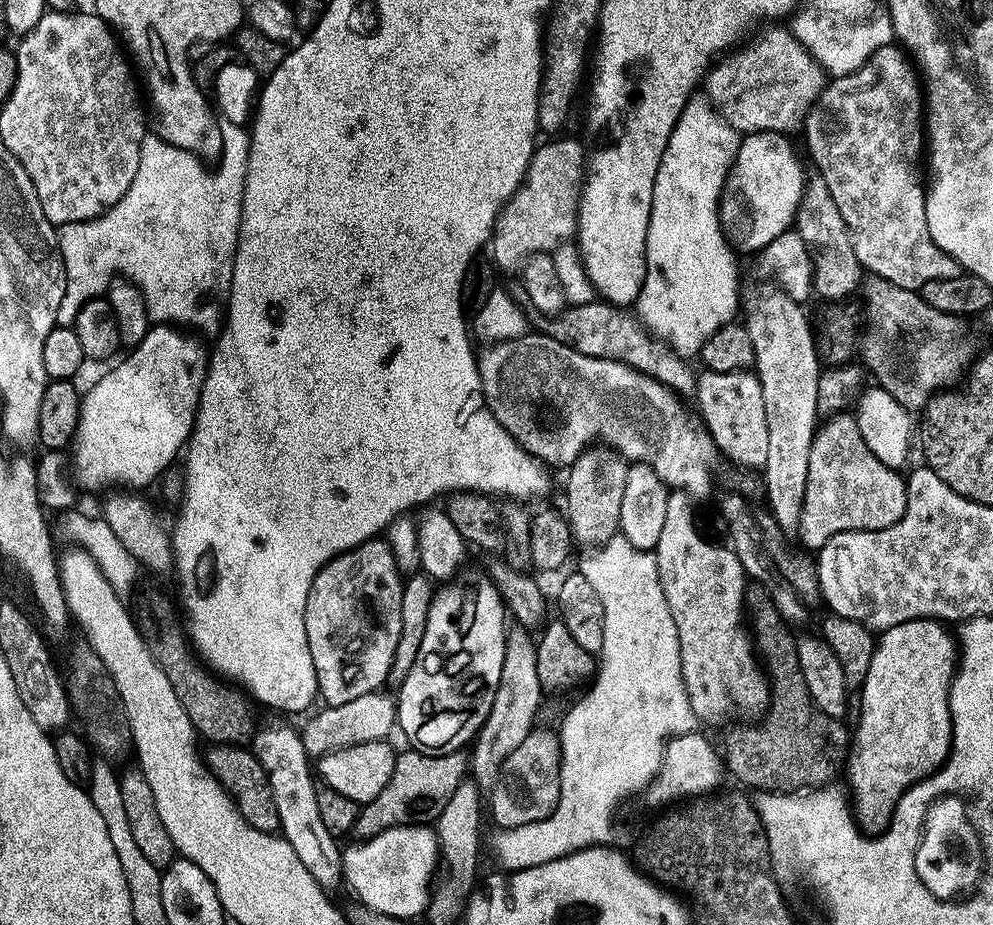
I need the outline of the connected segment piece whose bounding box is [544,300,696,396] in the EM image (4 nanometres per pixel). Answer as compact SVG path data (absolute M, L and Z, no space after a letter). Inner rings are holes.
M593 300L565 307L563 312L545 321L545 335L586 354L587 357L600 357L607 360L622 360L644 376L654 377L660 384L679 395L691 395L695 391L695 371L683 357L679 357L664 341L652 336L639 319L627 309L612 305L607 301Z

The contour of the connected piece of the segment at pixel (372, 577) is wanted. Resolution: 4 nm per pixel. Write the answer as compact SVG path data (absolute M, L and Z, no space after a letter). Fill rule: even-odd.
M373 538L354 546L350 550L340 553L333 558L314 578L310 586L310 594L306 598L306 642L310 646L310 658L314 658L314 674L316 675L316 691L319 699L327 706L343 706L345 702L354 702L354 698L362 698L362 694L383 689L385 687L388 671L394 662L394 650L398 650L398 637L402 635L402 590L404 580L398 566L395 564L394 554L384 538Z

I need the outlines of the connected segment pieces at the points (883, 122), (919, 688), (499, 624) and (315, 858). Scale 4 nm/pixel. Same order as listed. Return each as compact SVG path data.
M891 43L874 50L858 70L829 79L804 116L803 132L808 152L816 163L815 171L829 187L830 196L848 230L857 262L865 273L881 276L899 288L913 290L931 280L961 275L960 265L932 241L926 226L926 184L922 179L922 145L926 140L922 127L922 84L903 47Z
M911 620L902 622L893 628L883 629L876 640L876 649L870 658L870 666L866 670L864 684L858 690L860 696L860 717L856 720L856 732L851 733L850 747L846 752L846 768L848 764L848 784L852 787L852 804L854 809L854 819L864 834L880 834L887 829L892 821L892 815L896 812L896 801L901 800L908 789L919 784L920 781L933 776L941 766L948 760L948 753L952 750L952 715L948 705L948 695L952 685L952 677L956 675L956 665L958 663L958 644L947 632L945 625L939 620Z
M484 574L468 576L464 584L456 583L435 589L418 658L398 686L399 731L404 731L413 749L427 753L461 751L486 722L502 678L504 600Z
M270 724L255 731L250 745L260 762L263 775L274 794L275 809L278 810L281 835L290 842L294 852L302 861L302 866L310 871L310 876L321 888L332 890L341 881L343 873L343 851L339 841L323 825L319 816L317 800L317 783L310 772L310 757L305 750L301 735L295 728L284 724Z

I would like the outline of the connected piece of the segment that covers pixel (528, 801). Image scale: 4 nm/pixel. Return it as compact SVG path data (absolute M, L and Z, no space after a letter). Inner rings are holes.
M533 730L504 760L500 777L491 793L492 812L500 828L517 828L545 820L560 797L560 738L555 731Z

